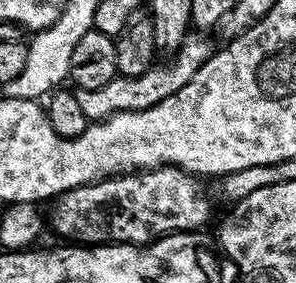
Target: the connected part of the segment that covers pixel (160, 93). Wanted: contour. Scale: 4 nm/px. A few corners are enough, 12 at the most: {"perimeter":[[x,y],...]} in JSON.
{"perimeter":[[199,31],[164,65],[76,88],[88,122],[145,111],[181,91],[216,46]]}

